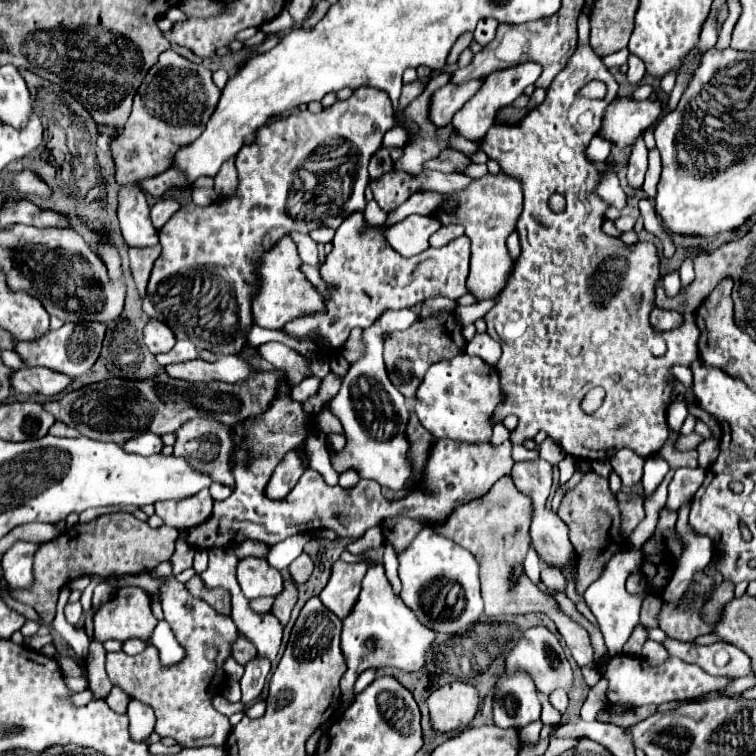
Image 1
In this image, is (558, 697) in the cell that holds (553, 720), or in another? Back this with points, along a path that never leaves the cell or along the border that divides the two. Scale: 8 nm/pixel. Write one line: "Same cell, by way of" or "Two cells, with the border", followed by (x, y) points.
Two cells, with the border (547, 697), (548, 700), (551, 702), (552, 706), (554, 706), (556, 710), (562, 713)

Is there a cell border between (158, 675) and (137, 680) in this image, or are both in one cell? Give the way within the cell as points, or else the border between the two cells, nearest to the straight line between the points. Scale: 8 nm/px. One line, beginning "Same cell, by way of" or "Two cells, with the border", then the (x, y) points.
Same cell, by way of (148, 683)

